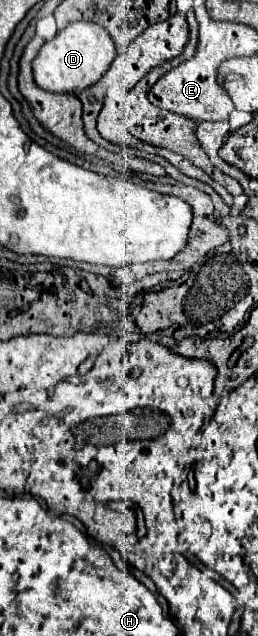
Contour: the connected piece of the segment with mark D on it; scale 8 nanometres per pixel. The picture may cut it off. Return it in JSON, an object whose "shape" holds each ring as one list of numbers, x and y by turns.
{"shape":[[90,21,70,23,66,29,42,45,36,59,32,61,34,83,50,93,74,93,94,85,108,69,116,55,112,37,104,27]]}

